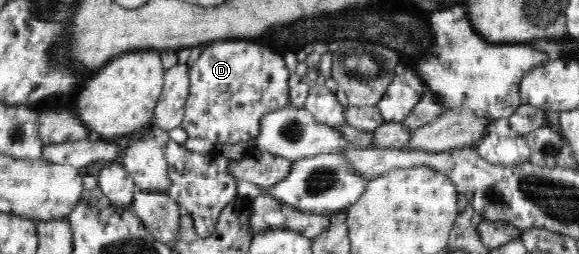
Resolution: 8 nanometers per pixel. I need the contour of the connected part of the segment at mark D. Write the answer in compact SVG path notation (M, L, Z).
M226 39L220 41L211 41L205 44L198 59L192 66L189 67L189 95L185 104L185 112L182 120L181 127L186 130L188 138L206 138L208 142L215 145L218 144L236 144L246 140L252 140L260 134L260 118L268 112L280 110L286 106L290 106L288 100L288 68L284 63L284 57L272 49L254 43L252 40L233 40Z

